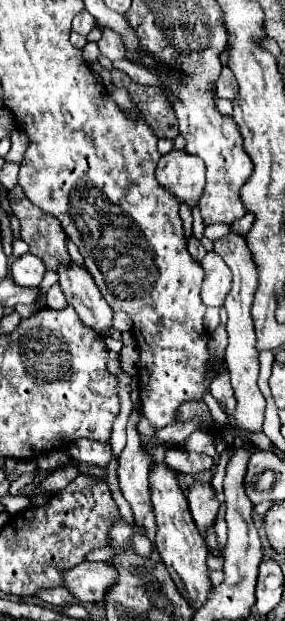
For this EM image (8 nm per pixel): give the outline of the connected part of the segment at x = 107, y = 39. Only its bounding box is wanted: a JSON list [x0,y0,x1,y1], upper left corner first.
[96,21,124,61]

